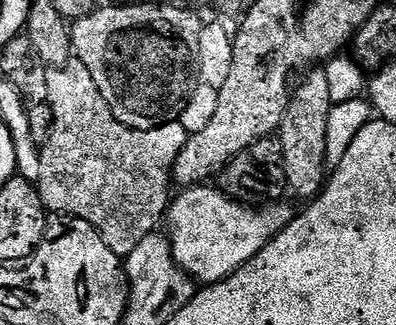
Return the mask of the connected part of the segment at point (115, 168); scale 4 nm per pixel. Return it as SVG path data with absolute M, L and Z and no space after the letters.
M72 58L65 66L48 68L47 81L49 82L49 102L51 103L51 133L47 135L46 140L42 141L39 149L41 176L37 183L39 197L43 199L43 207L51 214L76 216L85 222L89 222L89 226L93 226L97 230L97 234L101 234L105 246L109 246L109 250L113 250L113 254L125 258L130 252L137 250L138 244L143 239L149 238L158 229L155 228L158 224L160 227L164 223L167 209L173 199L171 192L171 188L173 189L173 177L171 171L177 162L177 154L181 154L181 150L187 145L189 133L185 130L182 122L162 124L160 128L150 128L144 132L125 126L109 110L105 98L101 98L101 90L97 90L97 82L93 82L93 74L89 74L89 70L85 70L85 66L80 60Z

